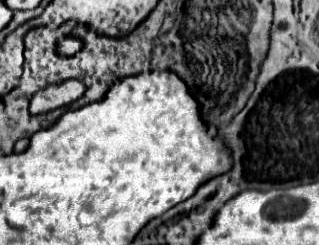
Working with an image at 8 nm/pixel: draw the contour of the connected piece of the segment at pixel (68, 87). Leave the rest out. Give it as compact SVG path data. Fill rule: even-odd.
M68 80L68 82L60 82L56 86L48 86L46 88L46 110L54 110L60 106L66 106L74 100L78 100L84 94L86 86L78 80Z

